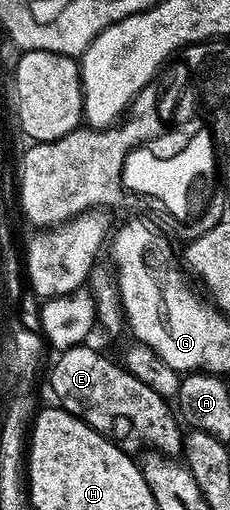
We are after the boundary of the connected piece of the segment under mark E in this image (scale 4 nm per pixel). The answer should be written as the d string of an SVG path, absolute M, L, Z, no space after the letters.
M89 345L72 347L68 350L61 350L56 355L56 364L52 367L52 391L57 395L59 406L64 410L76 415L83 423L90 425L101 435L111 437L120 444L123 451L136 453L139 447L144 449L155 449L159 454L169 457L176 457L182 451L182 430L177 416L167 407L165 396L154 393L150 385L138 381L123 366L120 367L112 359L107 359L100 351L95 351Z

